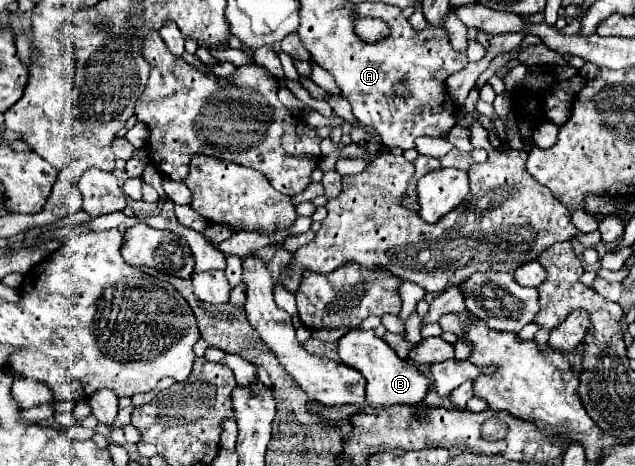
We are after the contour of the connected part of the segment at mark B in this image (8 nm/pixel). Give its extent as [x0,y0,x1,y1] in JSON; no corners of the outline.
[339,329,429,409]

